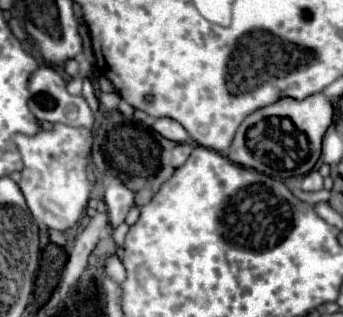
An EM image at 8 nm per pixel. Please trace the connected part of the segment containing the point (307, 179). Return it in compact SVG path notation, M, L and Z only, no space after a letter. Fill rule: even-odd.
M313 169L311 173L307 173L307 175L303 177L301 189L303 189L303 191L319 191L319 189L323 189L323 177L319 175L317 169Z

